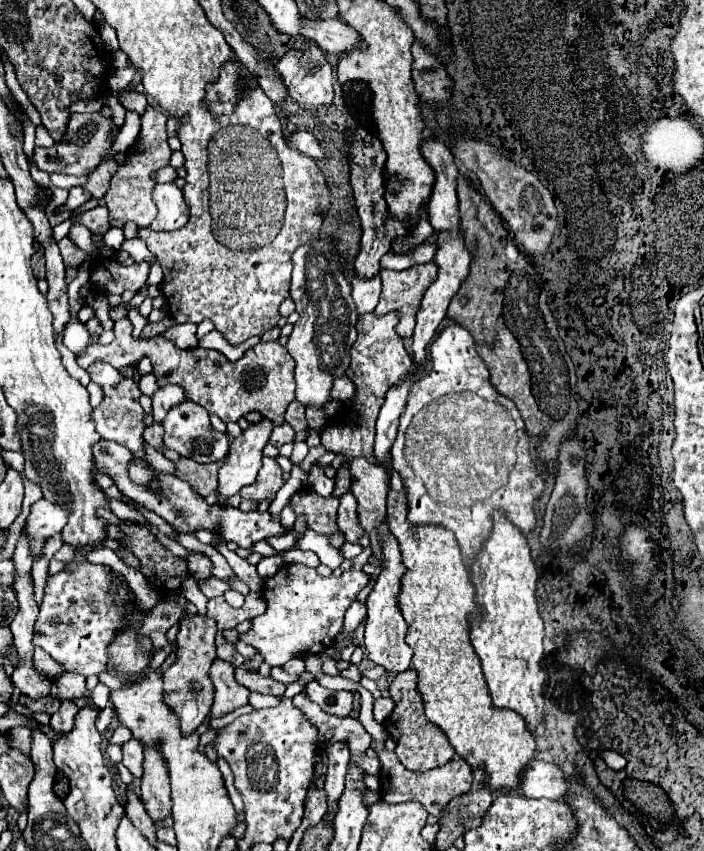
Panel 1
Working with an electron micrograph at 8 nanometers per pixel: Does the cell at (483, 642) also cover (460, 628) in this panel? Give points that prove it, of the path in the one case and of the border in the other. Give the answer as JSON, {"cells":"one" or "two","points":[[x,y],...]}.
{"cells":"two","points":[[483,610],[479,616],[471,618],[470,633],[471,646],[474,646],[480,658],[482,670]]}

